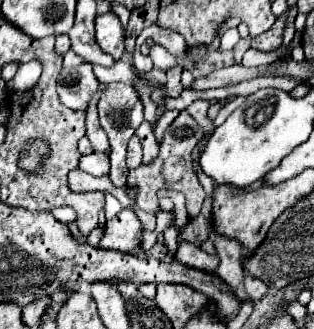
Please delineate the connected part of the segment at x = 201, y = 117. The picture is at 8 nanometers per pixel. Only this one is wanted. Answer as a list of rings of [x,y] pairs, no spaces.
[[[194,101],[186,111],[196,119],[196,123],[204,129],[204,135],[210,137],[212,131],[214,131],[214,121],[208,117],[208,107],[210,103],[208,101]]]

